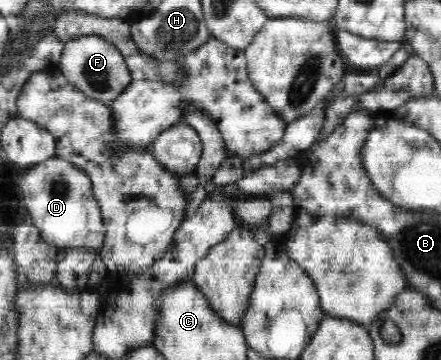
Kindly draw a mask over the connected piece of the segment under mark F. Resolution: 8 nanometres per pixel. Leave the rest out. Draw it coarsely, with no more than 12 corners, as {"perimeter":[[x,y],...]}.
{"perimeter":[[101,35],[65,43],[60,72],[106,106],[132,82]]}

